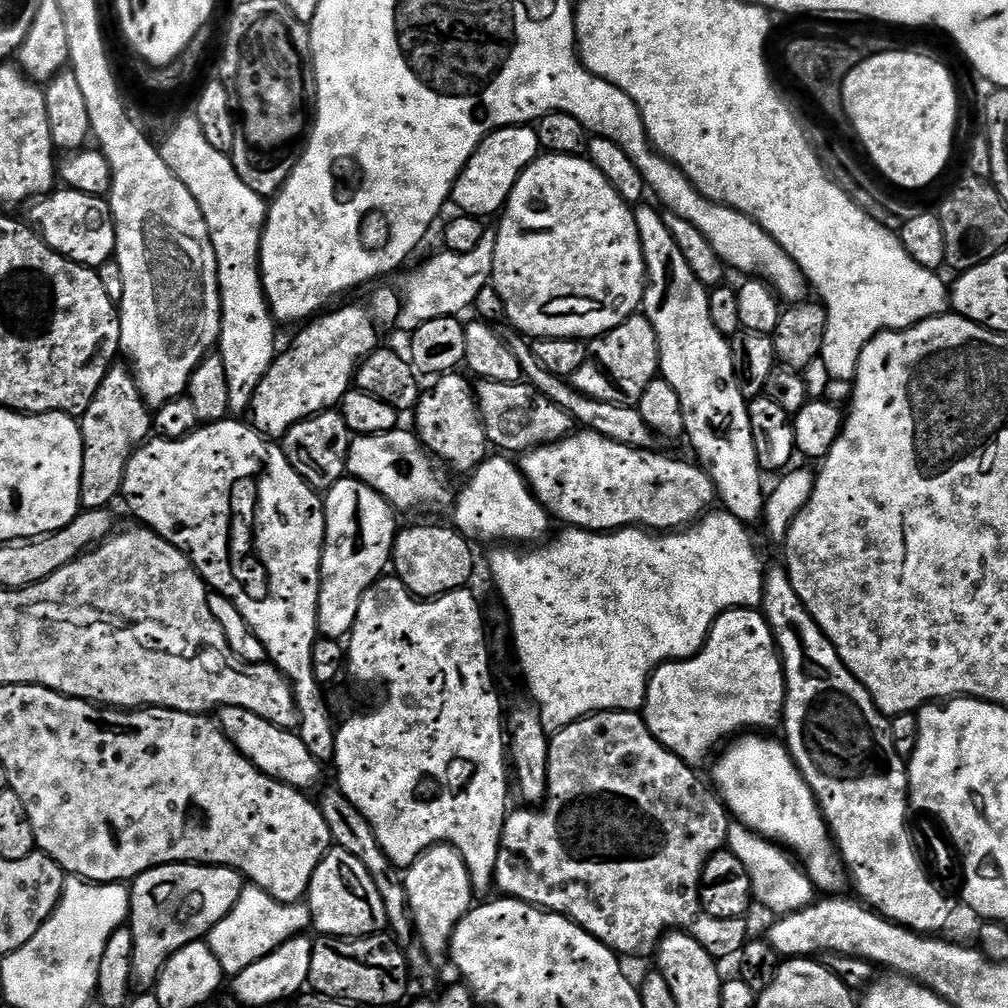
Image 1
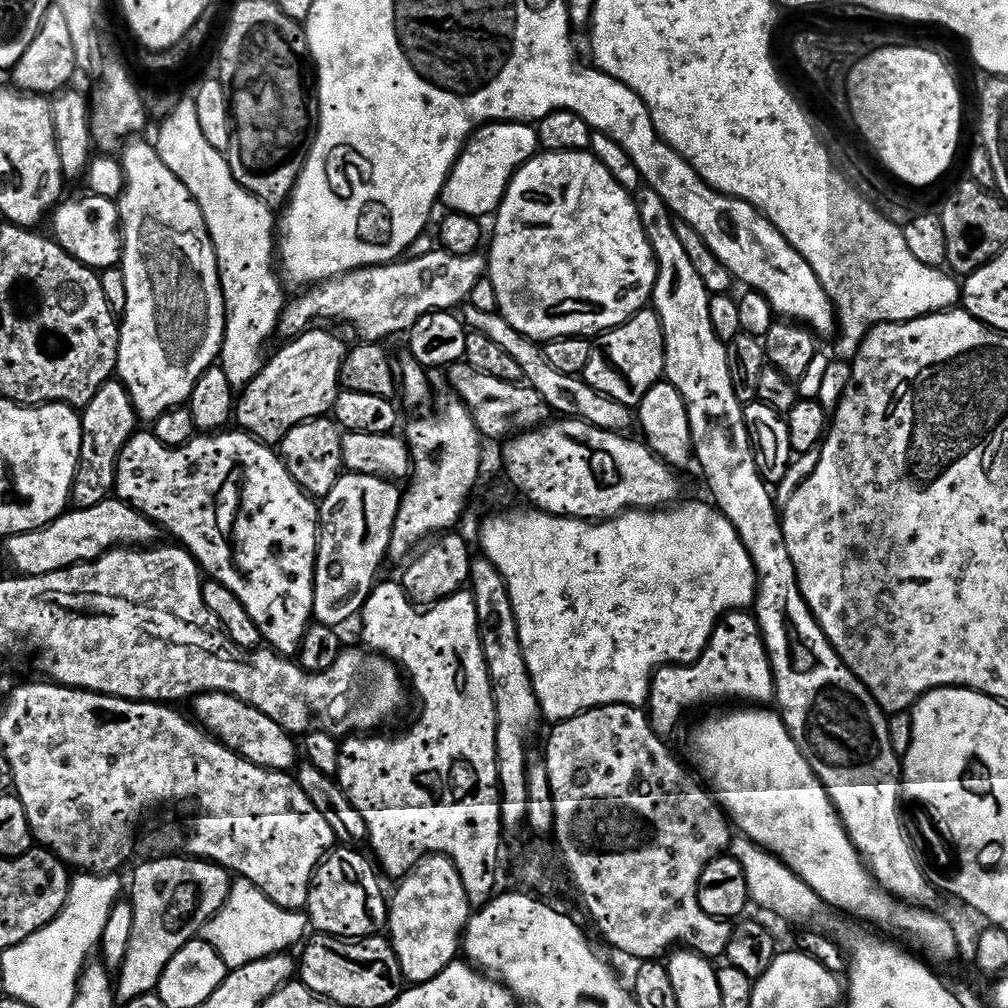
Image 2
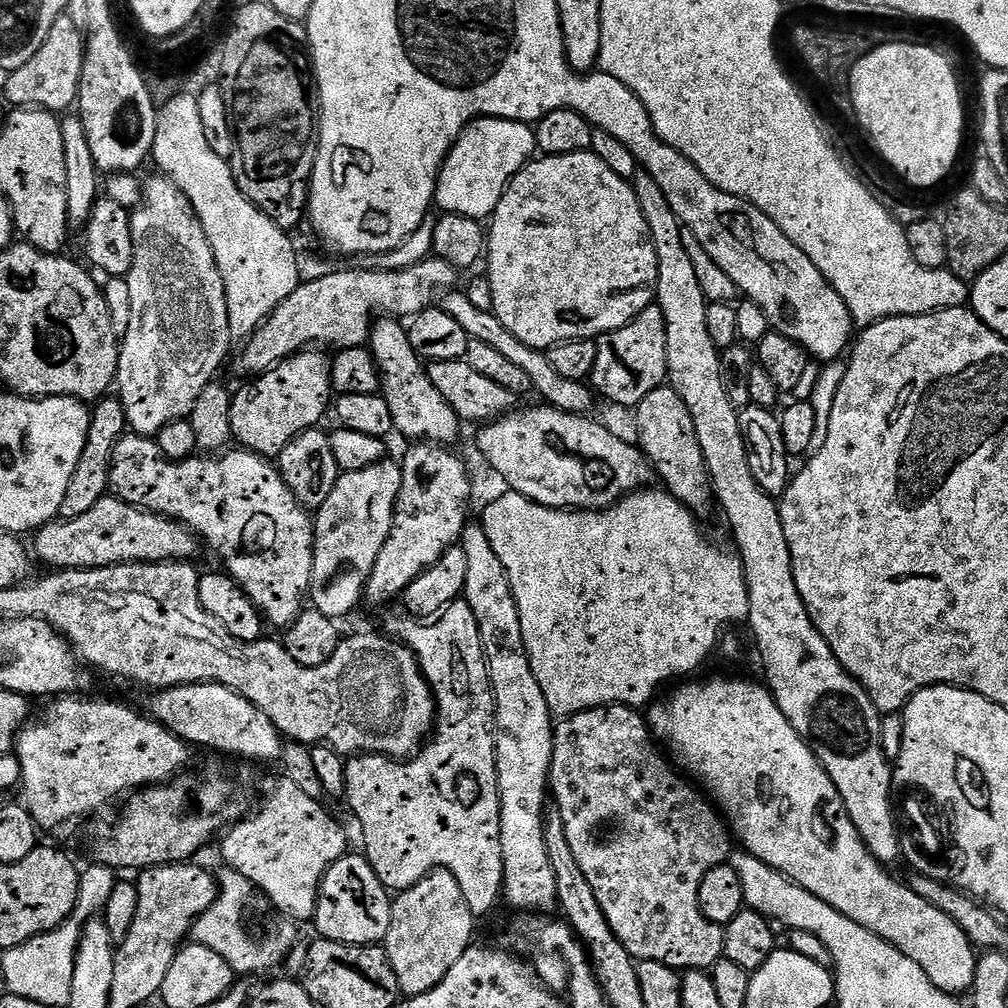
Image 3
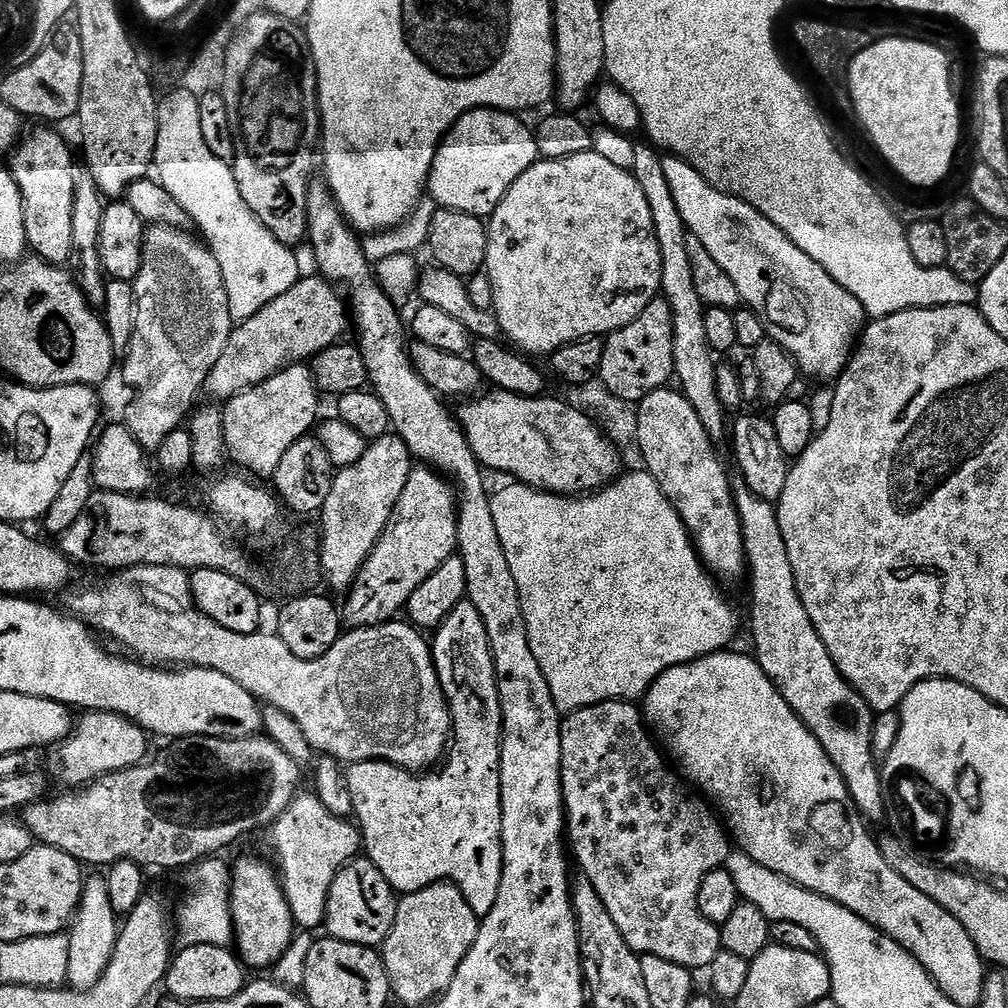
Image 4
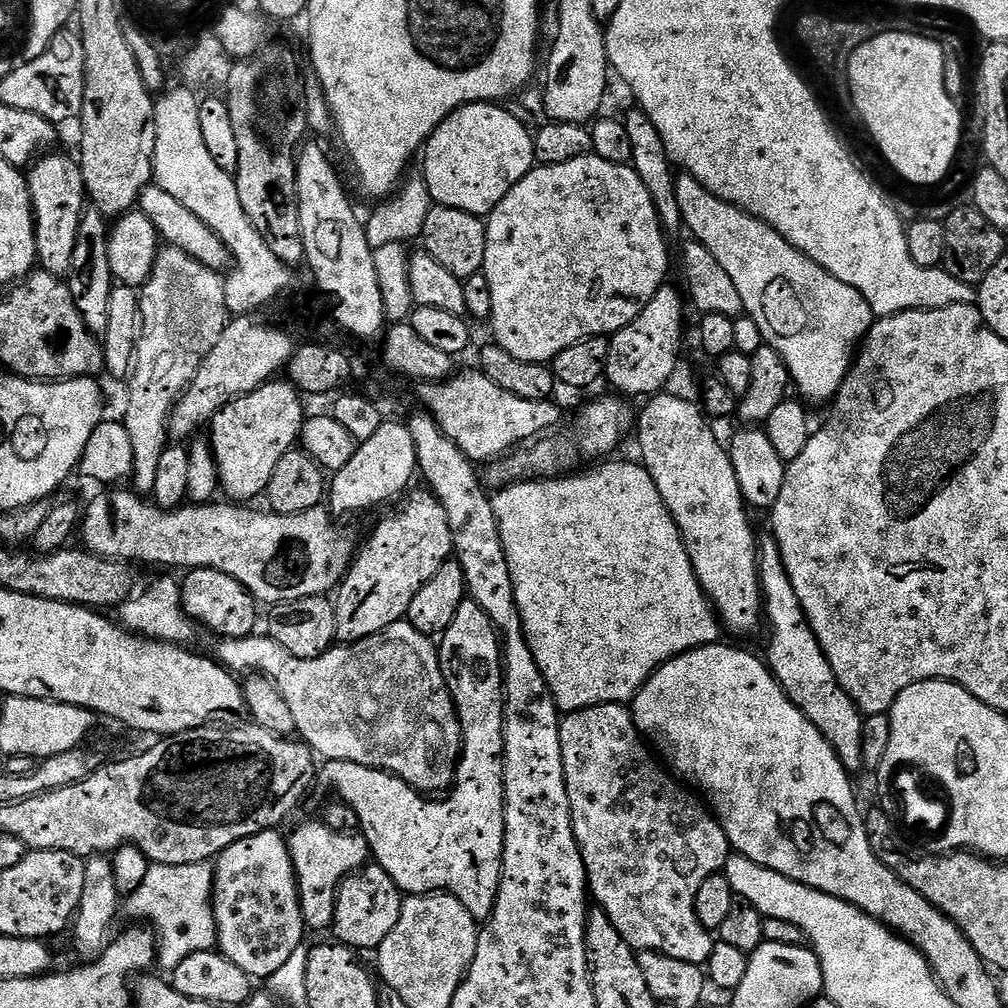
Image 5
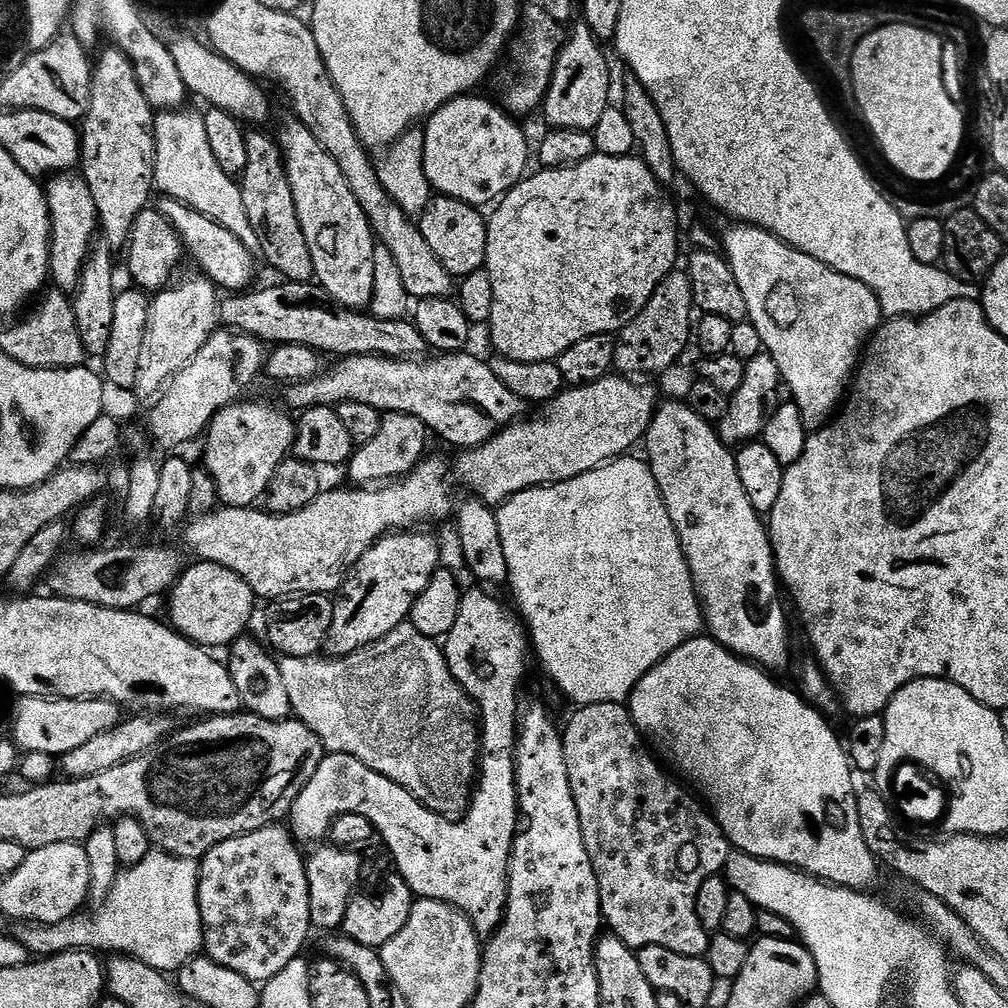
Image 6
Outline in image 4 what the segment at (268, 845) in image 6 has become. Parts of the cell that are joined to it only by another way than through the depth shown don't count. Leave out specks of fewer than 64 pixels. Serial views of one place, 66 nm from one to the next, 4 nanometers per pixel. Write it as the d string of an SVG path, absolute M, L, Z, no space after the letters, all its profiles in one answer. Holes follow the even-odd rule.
M256 856L242 857L237 864L231 865L231 869L230 910L235 951L249 969L271 969L282 958L282 954L286 954L292 937L298 931L280 885L280 877L269 861L267 864Z

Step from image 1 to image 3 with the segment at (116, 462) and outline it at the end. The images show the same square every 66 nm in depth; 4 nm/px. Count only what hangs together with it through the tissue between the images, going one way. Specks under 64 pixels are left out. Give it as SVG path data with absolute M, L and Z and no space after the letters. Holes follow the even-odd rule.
M101 399L91 409L92 421L86 434L86 446L82 446L82 458L78 458L78 466L74 466L74 478L70 478L70 486L66 486L66 498L62 498L59 519L73 520L86 514L86 510L91 510L109 491L108 467L112 461L112 450L121 436L125 435L128 419L120 399L108 399Z

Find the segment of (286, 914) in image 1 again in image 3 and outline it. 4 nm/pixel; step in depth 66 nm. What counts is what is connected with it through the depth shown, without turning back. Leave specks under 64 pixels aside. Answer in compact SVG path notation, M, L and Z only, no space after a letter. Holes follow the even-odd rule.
M227 866L221 869L221 872L215 873L216 901L194 922L190 933L191 943L206 946L214 950L214 954L222 954L222 958L226 958L237 977L252 976L255 972L268 972L271 968L278 967L288 955L288 968L292 971L289 973L303 973L308 944L296 944L297 925L292 922L281 923L281 928L270 929L264 940L255 940L248 933L248 924L244 921L248 916L248 903L254 895L252 884L245 876L238 874L238 870Z

